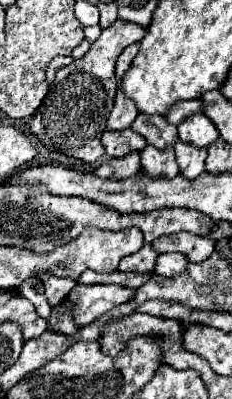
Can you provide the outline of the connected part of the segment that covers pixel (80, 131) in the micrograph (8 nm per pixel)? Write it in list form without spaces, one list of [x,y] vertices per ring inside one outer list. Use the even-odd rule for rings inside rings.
[[[117,19],[111,27],[101,31],[101,37],[81,59],[57,69],[49,93],[31,117],[31,135],[35,135],[51,151],[81,159],[85,163],[97,163],[105,155],[101,135],[105,133],[105,121],[113,109],[113,97],[117,93],[115,61],[127,45],[141,41],[145,31],[147,29],[139,25]]]

